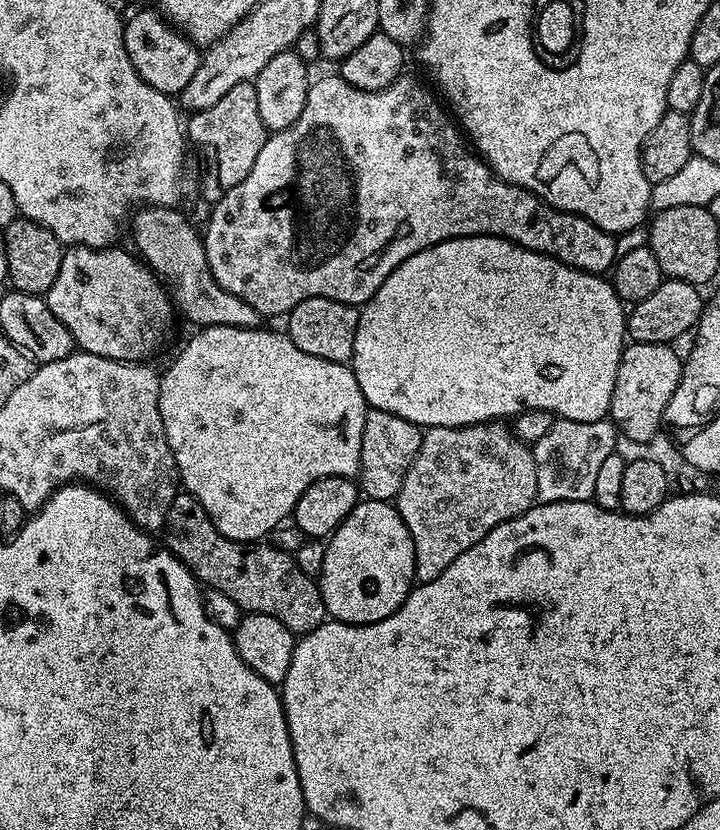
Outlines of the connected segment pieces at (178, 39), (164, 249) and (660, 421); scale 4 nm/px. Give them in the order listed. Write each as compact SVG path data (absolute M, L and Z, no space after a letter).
M136 12L124 20L126 54L130 54L130 62L134 62L134 70L138 70L142 82L154 86L154 90L175 97L186 86L186 82L194 78L202 52L167 19L157 16L152 12Z
M140 206L135 209L130 225L132 224L132 240L136 243L135 251L139 259L143 260L167 285L175 309L190 323L196 324L192 326L257 327L262 320L260 313L254 310L254 306L246 306L246 302L222 290L208 265L201 229L199 227L196 229L182 213L176 211L180 210L175 207L151 206Z
M629 343L618 362L618 378L612 380L612 401L610 402L610 420L616 425L617 433L633 445L644 446L658 436L659 428L664 424L664 411L678 390L680 375L684 369L682 359L674 354L670 344Z

